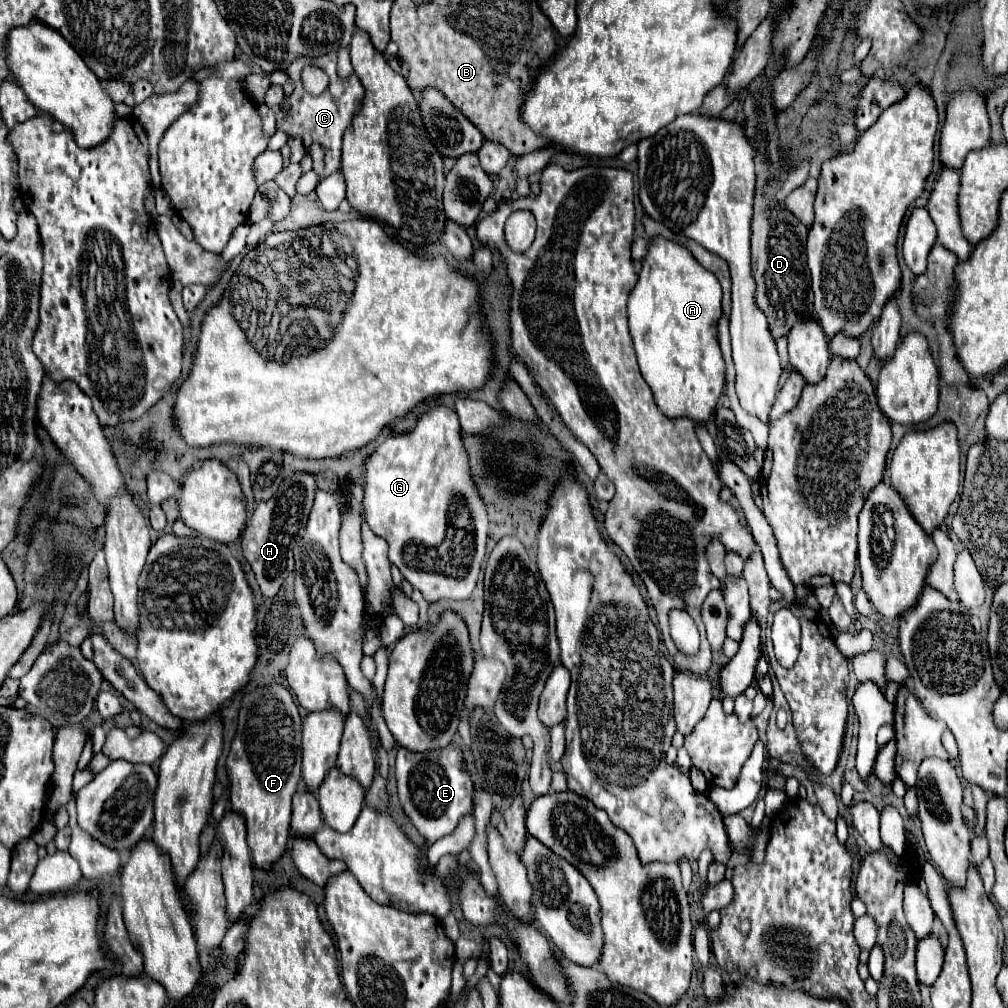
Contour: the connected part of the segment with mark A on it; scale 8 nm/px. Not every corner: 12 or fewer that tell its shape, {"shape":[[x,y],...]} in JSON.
{"shape":[[649,241],[629,295],[641,375],[665,417],[721,397],[721,285]]}

